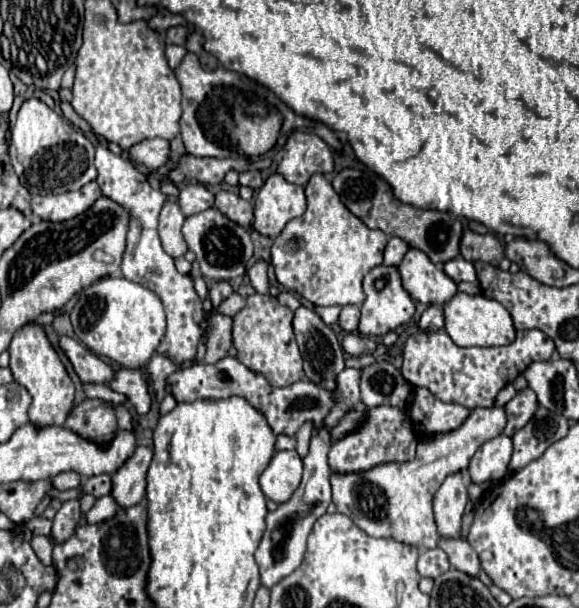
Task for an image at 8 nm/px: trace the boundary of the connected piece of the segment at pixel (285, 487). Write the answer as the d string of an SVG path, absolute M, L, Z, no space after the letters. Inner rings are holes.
M277 451L273 459L269 461L267 469L259 477L261 491L267 499L279 503L285 503L295 493L295 487L299 487L299 479L303 477L303 461L299 453L293 451Z

